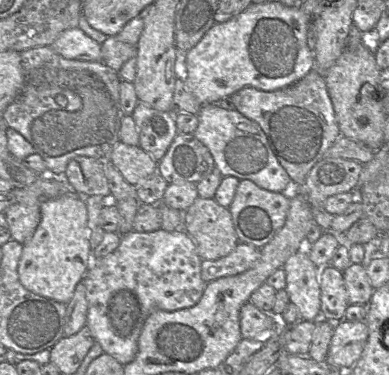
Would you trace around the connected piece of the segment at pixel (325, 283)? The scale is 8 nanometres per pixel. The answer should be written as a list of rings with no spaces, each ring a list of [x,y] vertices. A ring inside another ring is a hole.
[[[331,265],[320,269],[319,273],[321,318],[337,323],[344,320],[345,310],[349,305],[343,271]]]

